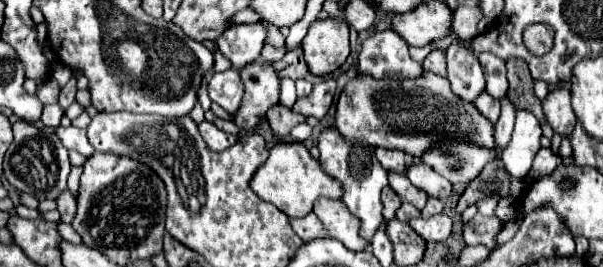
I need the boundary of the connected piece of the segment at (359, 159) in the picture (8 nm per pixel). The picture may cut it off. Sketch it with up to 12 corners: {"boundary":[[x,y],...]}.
{"boundary":[[319,134],[321,168],[371,240],[383,222],[387,172],[369,142]]}

